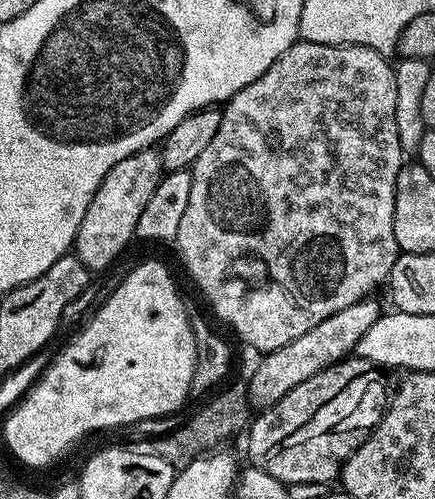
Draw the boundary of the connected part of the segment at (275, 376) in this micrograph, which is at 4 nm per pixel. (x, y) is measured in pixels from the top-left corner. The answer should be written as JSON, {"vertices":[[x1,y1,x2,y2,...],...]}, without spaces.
{"vertices":[[375,297,363,298,361,302,350,304,342,308,342,312,326,316,322,324,314,324,298,340,290,340,282,348,265,353,264,358,256,366,252,379,247,379,248,398,251,405,256,408,267,408,273,406,286,392,298,388,310,376,322,372,327,366,333,366,336,362,345,361,355,351,358,340,366,336,370,324,374,324,380,318,382,307,376,303]]}

